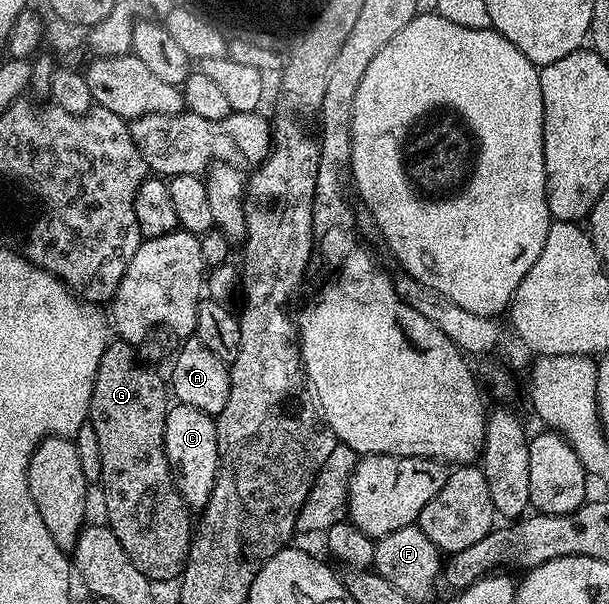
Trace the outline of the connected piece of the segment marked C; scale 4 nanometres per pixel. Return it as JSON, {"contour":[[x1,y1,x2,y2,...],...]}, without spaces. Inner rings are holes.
{"contour":[[174,403,165,419,165,453,177,489,190,509,200,510,209,501,217,477,217,421,195,406]]}

